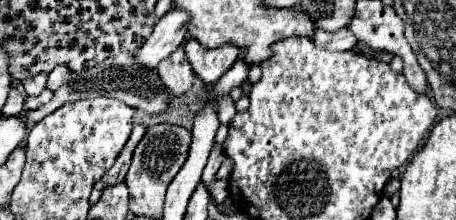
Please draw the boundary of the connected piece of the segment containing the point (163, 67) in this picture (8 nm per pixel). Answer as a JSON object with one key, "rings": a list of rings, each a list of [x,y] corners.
{"rings":[[[178,48],[172,56],[168,56],[166,60],[162,60],[158,64],[158,76],[164,84],[164,88],[170,92],[170,96],[180,98],[186,92],[190,92],[194,74],[192,74],[190,62],[182,48]]]}

